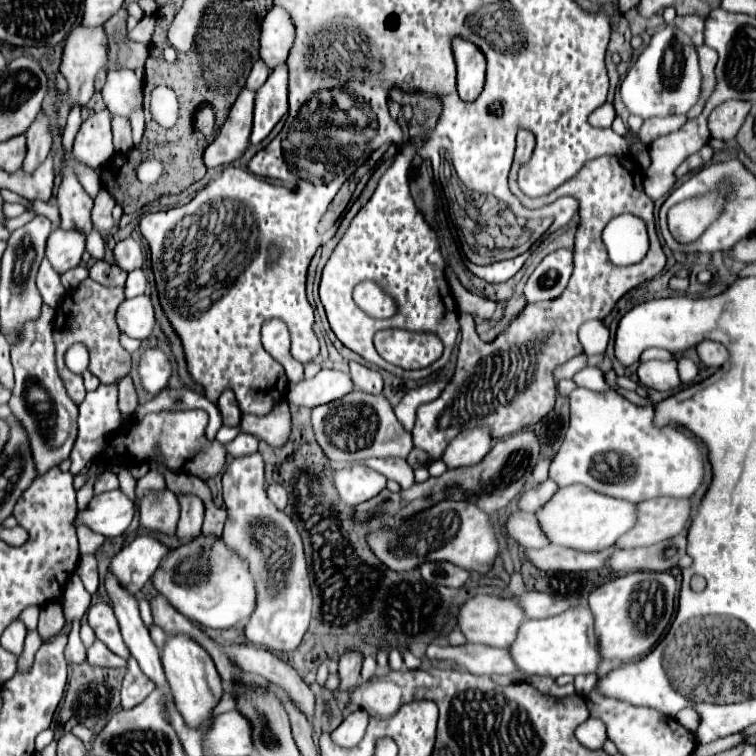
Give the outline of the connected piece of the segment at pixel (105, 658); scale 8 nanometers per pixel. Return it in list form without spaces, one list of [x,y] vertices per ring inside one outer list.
[[[95,641],[89,649],[87,649],[87,661],[91,665],[99,665],[99,667],[127,667],[125,659],[117,657],[115,653],[111,653],[101,641]]]

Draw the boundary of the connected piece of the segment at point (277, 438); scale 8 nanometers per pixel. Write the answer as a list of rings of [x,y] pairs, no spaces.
[[[287,401],[277,403],[275,409],[265,417],[243,415],[241,431],[263,439],[271,447],[283,447],[291,435],[291,413]]]

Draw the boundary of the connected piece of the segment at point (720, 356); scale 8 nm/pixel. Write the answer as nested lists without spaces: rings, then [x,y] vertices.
[[[701,341],[695,349],[697,349],[701,363],[707,365],[707,367],[715,367],[715,369],[719,369],[729,357],[727,349],[723,345],[715,343],[715,341]]]

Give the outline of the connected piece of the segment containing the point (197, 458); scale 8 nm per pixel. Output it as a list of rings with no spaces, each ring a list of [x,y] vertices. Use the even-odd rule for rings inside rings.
[[[99,385],[95,391],[87,393],[85,401],[79,405],[77,425],[77,441],[71,451],[73,475],[81,473],[93,459],[107,459],[113,465],[125,465],[127,457],[127,465],[139,465],[155,459],[157,455],[159,461],[167,465],[167,469],[175,473],[195,475],[203,481],[219,475],[225,467],[227,451],[221,443],[211,443],[205,437],[205,411],[159,411],[147,413],[140,421],[135,420],[135,423],[125,422],[117,407],[117,385]]]

